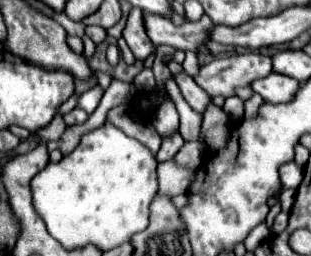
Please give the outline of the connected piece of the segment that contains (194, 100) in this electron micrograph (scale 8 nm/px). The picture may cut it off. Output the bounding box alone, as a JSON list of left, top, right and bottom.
[175,73,211,115]

